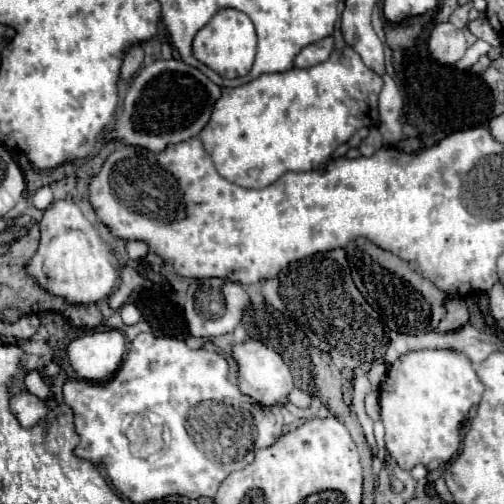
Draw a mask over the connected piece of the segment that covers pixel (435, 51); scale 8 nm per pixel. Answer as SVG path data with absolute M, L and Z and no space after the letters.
M437 23L431 31L429 37L429 51L431 55L443 63L443 65L453 65L457 63L465 51L467 51L467 39L459 27L453 23Z

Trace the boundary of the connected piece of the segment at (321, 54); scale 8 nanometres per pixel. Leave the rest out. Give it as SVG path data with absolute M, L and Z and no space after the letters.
M325 37L313 45L307 45L307 49L303 49L303 53L299 53L299 57L295 59L295 67L311 67L327 61L329 55L333 53L333 47L335 37Z

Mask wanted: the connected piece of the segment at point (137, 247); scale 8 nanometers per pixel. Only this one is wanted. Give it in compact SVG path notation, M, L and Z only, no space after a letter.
M127 241L127 253L131 259L139 261L149 253L149 245L145 241Z

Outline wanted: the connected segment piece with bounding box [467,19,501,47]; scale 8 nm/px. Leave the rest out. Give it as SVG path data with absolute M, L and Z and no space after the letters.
M475 19L475 21L469 21L469 31L475 35L475 37L479 37L479 39L483 39L483 41L487 41L487 43L491 43L493 47L497 47L497 45L501 45L501 41L499 41L499 37L497 37L497 33L493 31L493 27L489 25L489 21L487 19Z

